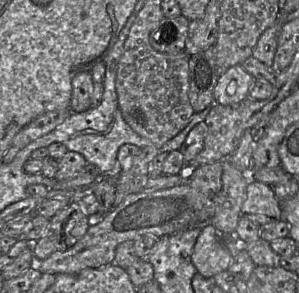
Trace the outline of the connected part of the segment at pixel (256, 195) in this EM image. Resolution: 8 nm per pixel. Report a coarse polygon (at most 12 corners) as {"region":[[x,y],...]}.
{"region":[[248,184],[241,212],[258,226],[282,220],[273,186]]}

